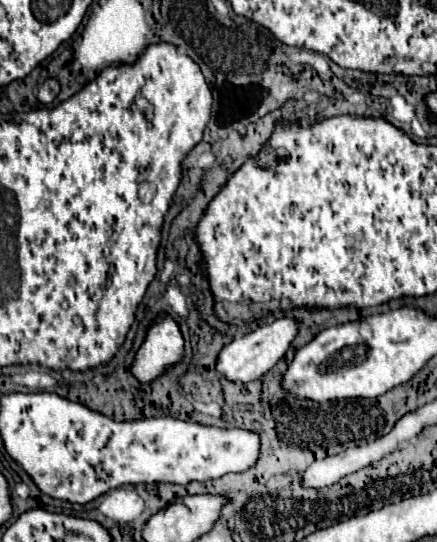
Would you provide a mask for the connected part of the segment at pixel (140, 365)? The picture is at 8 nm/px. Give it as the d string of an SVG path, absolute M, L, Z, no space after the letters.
M169 316L159 318L147 334L147 340L133 362L133 376L141 382L151 382L175 362L183 358L183 336L177 322Z

